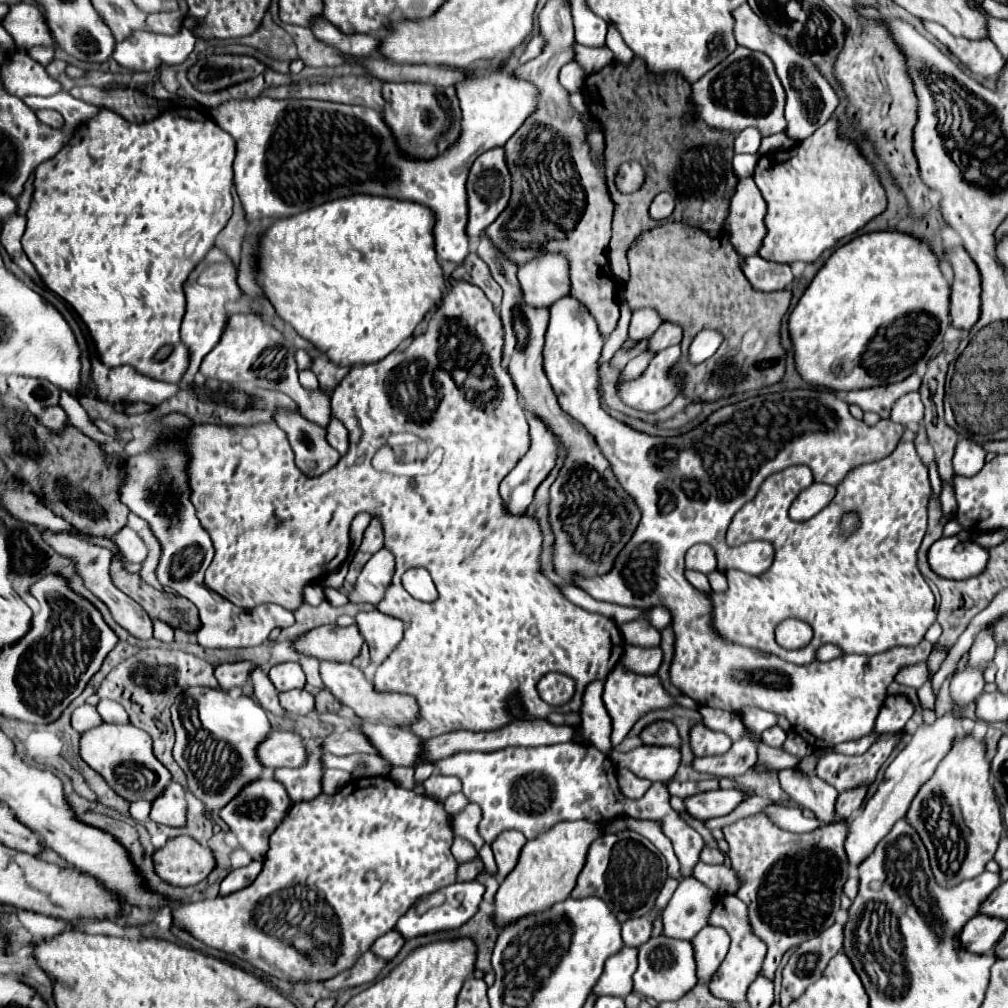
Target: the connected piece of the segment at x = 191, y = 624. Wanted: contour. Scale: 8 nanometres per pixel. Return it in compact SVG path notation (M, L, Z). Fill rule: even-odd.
M114 556L112 558L112 578L118 580L118 588L122 592L126 592L130 598L134 598L148 614L152 620L162 620L166 624L170 624L172 628L180 628L180 630L190 630L190 632L196 632L200 628L200 616L198 616L198 610L196 606L184 598L184 596L176 596L176 594L168 594L164 590L156 590L154 586L142 582L142 578L138 574L130 574L126 572L124 564L122 564L122 558L120 556ZM172 610L184 610L188 614L188 618L182 622L178 620Z

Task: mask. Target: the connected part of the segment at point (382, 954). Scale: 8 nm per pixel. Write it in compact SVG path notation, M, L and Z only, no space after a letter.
M390 930L388 934L380 936L380 938L372 944L370 950L372 950L372 954L376 954L378 958L384 958L384 960L388 962L388 960L392 960L392 958L400 952L402 944L404 944L404 938L402 938L396 930Z

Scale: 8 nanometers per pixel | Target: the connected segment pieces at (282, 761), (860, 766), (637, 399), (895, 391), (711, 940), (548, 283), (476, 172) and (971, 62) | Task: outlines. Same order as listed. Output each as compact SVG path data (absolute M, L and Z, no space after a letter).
M270 732L258 748L258 758L266 768L304 766L304 740L294 732Z
M904 732L894 736L880 736L862 756L826 754L818 760L816 774L830 782L838 792L852 790L852 786L870 786L880 766L904 738Z
M668 346L656 352L648 370L634 380L616 385L617 395L628 406L644 412L656 412L678 396L680 378L670 378L668 370L680 356L680 346Z
M912 374L906 380L896 382L896 384L874 386L874 388L866 388L866 390L852 390L852 392L846 394L844 400L848 404L860 406L864 412L876 412L880 418L888 418L890 410L892 410L892 404L900 396L904 396L904 394L908 394L912 390L918 390L920 382L922 382L920 376Z
M704 926L692 938L692 944L698 962L698 978L708 982L728 952L730 946L728 932L724 932L724 928L720 926Z
M560 254L540 256L518 268L518 282L528 306L550 308L570 290L568 260Z
M492 148L476 158L474 166L470 168L468 182L466 182L466 194L468 194L466 234L470 240L476 240L498 218L498 214L506 208L506 204L510 200L510 172L506 168L504 148Z
M922 22L924 28L940 40L952 56L958 58L962 66L966 66L972 74L982 76L982 78L1000 78L1002 68L1006 60L1002 54L996 50L996 46L984 38L984 40L966 40L966 38L956 38L948 30L944 30L940 24L934 22Z

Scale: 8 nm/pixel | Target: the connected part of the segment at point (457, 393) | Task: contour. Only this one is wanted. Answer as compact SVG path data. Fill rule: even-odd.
M450 278L450 312L444 312L444 320L442 320L442 312L436 312L434 318L428 322L426 330L420 336L414 336L410 340L410 344L402 352L404 362L394 362L394 356L386 356L386 358L382 358L380 362L374 362L374 364L352 366L352 370L334 388L332 400L330 400L332 402L332 416L338 418L344 424L344 428L348 430L350 450L328 472L324 472L316 478L308 478L304 472L294 470L294 452L285 432L280 430L276 424L258 424L258 426L250 426L250 428L214 426L214 424L202 424L200 426L198 424L198 426L192 426L190 438L182 440L184 442L182 446L188 452L186 474L188 474L188 486L190 486L190 502L194 504L196 516L198 516L202 528L210 534L210 538L214 542L214 548L216 548L214 560L212 560L210 568L206 570L206 584L208 584L208 588L212 588L214 592L218 592L220 596L224 596L226 600L230 600L232 604L236 604L240 608L254 608L254 606L266 604L266 602L280 604L288 610L300 608L302 588L308 582L316 580L336 556L341 554L341 562L347 559L350 550L349 528L350 522L352 522L352 514L368 512L368 514L374 514L382 520L384 538L386 538L384 546L388 550L392 550L392 554L396 556L396 572L394 572L392 584L386 590L386 598L378 604L378 610L382 610L382 612L386 612L394 618L400 618L404 622L404 638L392 650L392 654L378 666L378 670L374 674L374 686L376 686L376 690L400 690L400 694L412 694L416 698L416 702L420 702L420 722L416 722L416 726L412 726L410 732L414 732L416 736L420 736L424 740L440 736L440 734L456 732L456 730L480 732L480 730L500 728L508 720L506 712L504 712L504 700L512 692L518 692L522 696L522 704L524 704L526 714L530 718L544 718L550 712L572 712L572 710L578 712L580 702L582 702L582 694L584 694L584 686L592 680L606 678L606 672L610 672L620 662L622 652L624 652L622 634L618 632L618 626L612 618L606 618L606 616L594 614L594 612L586 612L586 610L570 604L558 592L558 588L540 574L538 556L540 556L540 546L542 546L542 534L540 534L538 522L532 520L532 518L526 518L526 516L510 516L502 508L502 500L498 496L498 486L500 486L502 478L516 466L516 460L520 460L530 450L530 434L528 434L528 422L524 418L524 410L518 402L518 394L516 394L516 388L512 384L510 374L500 364L502 362L502 344L504 344L502 322L500 322L500 316L494 312L492 302L484 296L484 292L478 286L472 286L468 282L460 282L460 280ZM396 432L414 432L422 440L444 448L444 458L442 458L442 464L438 466L438 470L430 476L416 476L416 488L410 488L410 478L408 476L398 476L398 478L384 476L382 472L374 470L372 464L370 464L374 454L386 444L386 438L390 434L396 434ZM244 434L254 434L258 438L258 448L256 450L250 452L250 450L242 448L240 438ZM414 566L422 566L430 572L434 584L436 584L436 590L438 590L438 598L434 602L416 600L402 588L402 584L400 584L402 574L408 568L414 568ZM548 672L562 672L566 676L576 678L576 692L574 692L570 702L566 702L562 706L550 706L544 700L540 700L540 696L536 692L536 684Z

